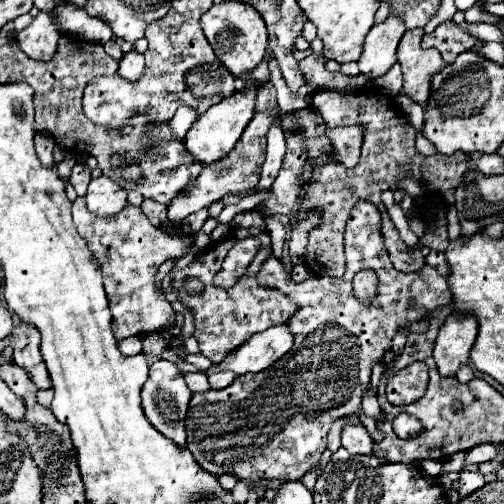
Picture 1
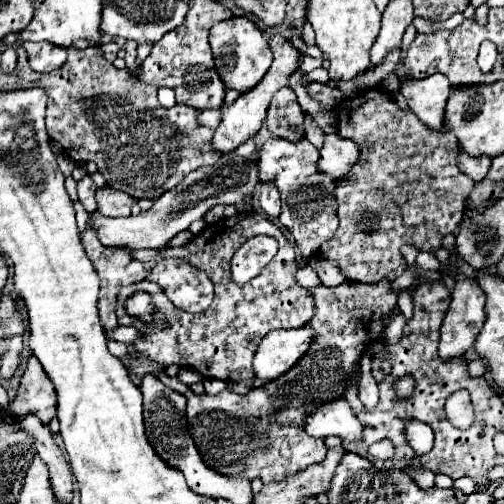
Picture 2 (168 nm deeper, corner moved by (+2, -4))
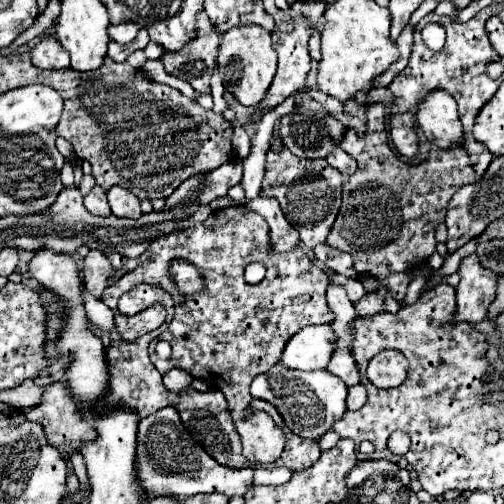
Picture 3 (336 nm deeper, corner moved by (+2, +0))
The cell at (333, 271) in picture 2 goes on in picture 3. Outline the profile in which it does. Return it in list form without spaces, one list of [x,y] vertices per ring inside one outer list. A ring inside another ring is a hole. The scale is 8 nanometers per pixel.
[[[319,244],[319,246],[315,246],[313,254],[315,254],[317,262],[323,264],[325,268],[329,268],[329,270],[333,270],[337,274],[343,274],[347,278],[355,278],[357,276],[355,268],[353,268],[353,258],[347,252],[335,250],[329,244]]]

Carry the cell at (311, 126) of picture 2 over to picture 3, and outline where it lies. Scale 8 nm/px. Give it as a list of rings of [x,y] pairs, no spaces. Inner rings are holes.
[[[325,114],[325,126],[329,128],[329,134],[333,134],[333,142],[341,142],[343,140],[343,134],[345,134],[345,126],[341,126],[333,116]]]

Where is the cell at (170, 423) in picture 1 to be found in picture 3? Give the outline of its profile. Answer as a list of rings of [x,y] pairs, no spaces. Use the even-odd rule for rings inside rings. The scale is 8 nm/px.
[[[165,406],[151,416],[139,420],[137,432],[137,470],[141,486],[149,498],[153,496],[193,496],[193,494],[211,494],[219,492],[225,496],[243,496],[253,484],[251,468],[227,468],[217,464],[207,452],[193,440],[193,436],[181,424],[179,412],[173,406]]]

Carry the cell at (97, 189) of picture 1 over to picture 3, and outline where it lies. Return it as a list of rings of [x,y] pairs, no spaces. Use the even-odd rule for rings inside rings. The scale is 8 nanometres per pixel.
[[[113,186],[107,192],[107,200],[111,206],[111,212],[115,216],[127,216],[127,218],[139,218],[141,208],[139,208],[139,198],[131,194],[127,188]]]

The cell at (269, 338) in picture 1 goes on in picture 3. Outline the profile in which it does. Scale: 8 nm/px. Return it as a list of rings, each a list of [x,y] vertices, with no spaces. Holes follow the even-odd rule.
[[[329,324],[301,328],[285,344],[279,364],[295,370],[317,370],[327,368],[335,348],[335,332]]]

